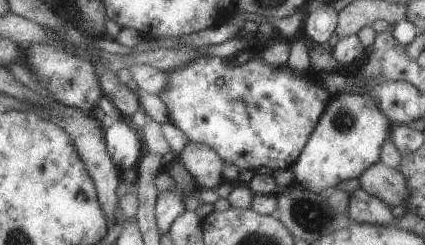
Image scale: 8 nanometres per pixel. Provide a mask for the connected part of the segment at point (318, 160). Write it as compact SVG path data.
M343 91L331 96L305 147L291 165L294 185L311 193L326 194L342 181L359 178L369 165L380 161L380 148L388 137L391 124L377 109L375 101L365 95L367 93Z

